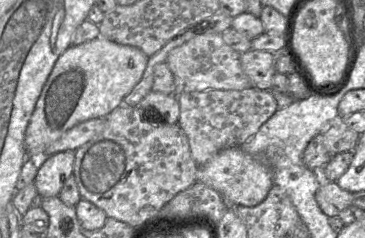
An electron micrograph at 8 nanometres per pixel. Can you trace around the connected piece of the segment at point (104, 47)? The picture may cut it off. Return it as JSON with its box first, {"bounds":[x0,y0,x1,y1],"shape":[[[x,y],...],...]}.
{"bounds":[24,36,149,159],"shape":[[[101,36],[68,47],[54,64],[26,128],[24,144],[28,157],[39,159],[45,157],[46,148],[72,127],[90,119],[105,118],[120,106],[123,99],[141,80],[148,59],[149,57],[139,48],[121,45]]]}

